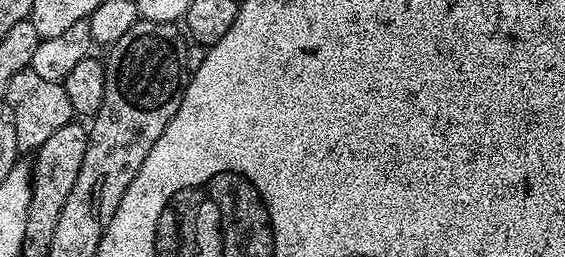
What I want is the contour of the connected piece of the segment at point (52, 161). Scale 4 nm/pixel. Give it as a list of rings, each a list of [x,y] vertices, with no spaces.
[[[75,120],[64,124],[64,128],[52,132],[52,136],[48,136],[48,140],[44,140],[44,144],[36,151],[38,159],[32,162],[32,204],[26,229],[27,239],[48,240],[52,236],[54,225],[60,216],[60,208],[64,208],[64,200],[68,192],[72,192],[72,184],[76,184],[88,137],[87,127],[81,126],[80,122]]]

